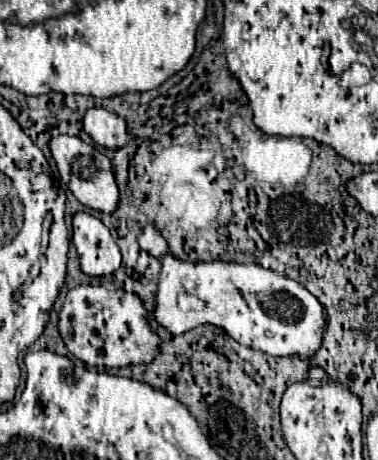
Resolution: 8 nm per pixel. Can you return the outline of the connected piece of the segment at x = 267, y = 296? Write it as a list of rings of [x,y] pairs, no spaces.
[[[142,225],[138,245],[162,265],[154,297],[154,319],[172,335],[182,335],[198,325],[222,327],[232,339],[268,355],[312,357],[322,341],[324,313],[318,299],[300,283],[264,269],[256,263],[238,265],[226,261],[182,261],[176,259],[162,233],[154,225]]]

